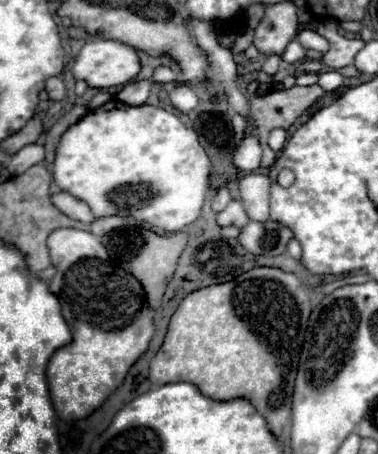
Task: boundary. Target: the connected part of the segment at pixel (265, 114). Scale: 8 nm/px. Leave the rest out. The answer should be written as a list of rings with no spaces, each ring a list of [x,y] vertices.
[[[250,83],[248,91],[250,91],[248,97],[250,97],[252,121],[254,121],[254,125],[256,125],[256,135],[258,135],[258,139],[260,139],[262,149],[264,149],[260,167],[272,167],[278,155],[276,155],[276,153],[268,147],[268,143],[266,143],[268,133],[270,133],[272,129],[276,129],[276,127],[288,129],[310,105],[314,105],[314,103],[324,95],[324,89],[322,89],[320,85],[310,85],[310,87],[298,87],[298,85],[296,85],[296,87],[292,87],[292,89],[282,89],[282,91],[274,91],[274,93],[268,93],[268,95],[258,97],[258,95],[256,95],[256,83]]]

